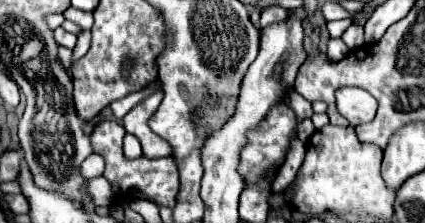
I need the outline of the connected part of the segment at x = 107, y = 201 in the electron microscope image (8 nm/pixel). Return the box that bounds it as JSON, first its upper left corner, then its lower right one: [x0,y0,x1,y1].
[87,177,113,205]

